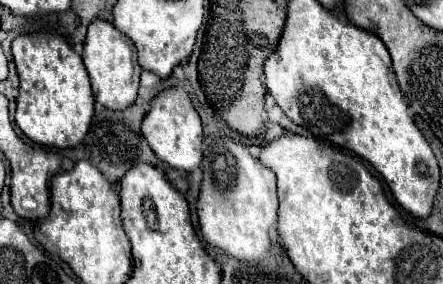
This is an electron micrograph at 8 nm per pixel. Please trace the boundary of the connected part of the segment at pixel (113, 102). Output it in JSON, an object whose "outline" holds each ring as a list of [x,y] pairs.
{"outline":[[[94,19],[88,25],[88,35],[86,35],[86,41],[84,41],[82,59],[84,59],[84,65],[88,69],[96,101],[100,101],[108,109],[126,109],[138,97],[138,81],[140,81],[142,69],[140,69],[140,65],[134,57],[134,51],[132,51],[130,43],[126,39],[128,37],[124,37],[108,21]]]}

